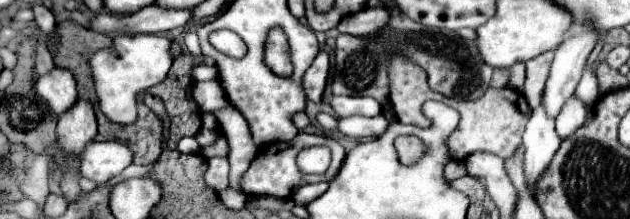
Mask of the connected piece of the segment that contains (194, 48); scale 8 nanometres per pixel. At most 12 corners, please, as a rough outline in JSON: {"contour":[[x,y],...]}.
{"contour":[[195,31],[185,35],[187,52],[193,57],[201,55],[199,39]]}

